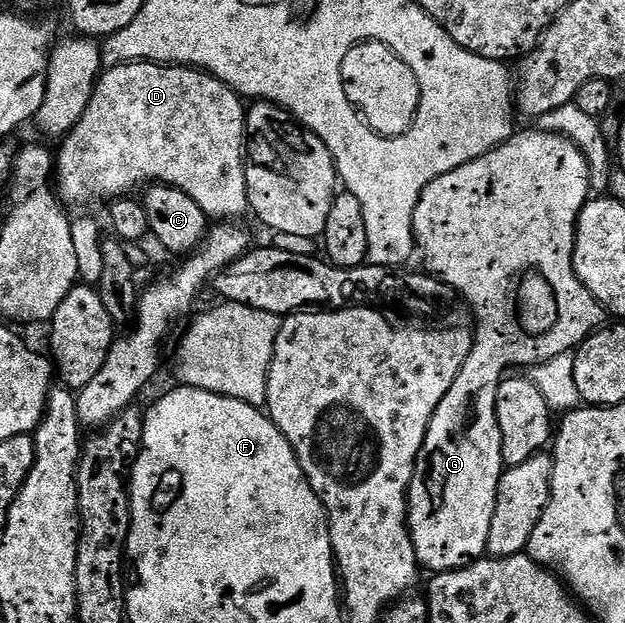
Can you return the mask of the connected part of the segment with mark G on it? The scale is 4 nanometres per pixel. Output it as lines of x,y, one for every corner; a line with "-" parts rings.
534,129
535,131
523,131
511,136
509,141
505,141
499,147
494,147
489,153
485,153
481,157
477,157
473,161
469,161
465,165
461,165
457,169
453,169
453,173
445,173
441,177
437,177
437,181
433,181
427,188
421,193
421,197
417,201
417,209
413,213
413,229
415,230
415,246
418,254
423,254
423,263
428,272
434,275
436,279
441,283
446,283
448,288
452,292
455,291
459,295
464,295
467,298
467,303
471,306
471,311
475,314
475,323
479,328
474,328
473,338
471,341
471,348
469,349
469,357
465,357
465,365
461,365
461,373
457,377
457,381
453,381
453,389
449,389
449,393
445,393
445,401
441,401
441,405
437,405
437,413
433,413
431,423
427,426
427,432
425,433
425,441
421,445
421,453
417,457
415,462
415,472
411,478
411,484
407,490
407,528
411,531
411,540
413,541
413,549
417,553
419,558
420,568
426,569
428,572
438,573
440,571
456,571
462,567
467,567
471,563
477,562
479,559
484,558
487,555
487,542
489,541
489,525
493,525
493,517
495,516
495,502
497,501
497,489
499,488
499,482
504,473
503,454
501,453
501,429
499,428
499,422
497,421
497,409
495,408
495,398
497,397
497,389
503,384
507,371
510,367
524,367
524,369
530,369
536,367
538,363
544,363
549,361
553,357
557,357
561,353
566,351
575,351
580,343
583,343
593,332
598,331
600,327
605,323
605,312
601,304
594,299
589,293
589,289
585,289
585,285
582,281
575,276
575,266
573,265
573,253
575,252
575,230
577,229
577,221
579,220
579,214
581,209
592,198
593,192
591,189
591,170
587,164
586,157
581,153
581,149
573,141
569,141
563,135
554,135
552,131
544,131
542,129

